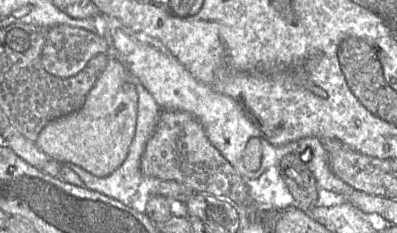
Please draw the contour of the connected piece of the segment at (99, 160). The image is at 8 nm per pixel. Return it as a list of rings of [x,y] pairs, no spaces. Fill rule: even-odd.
[[[110,58],[103,73],[86,97],[84,105],[77,111],[49,122],[39,133],[35,142],[45,154],[61,164],[73,163],[97,177],[113,173],[126,159],[133,141],[138,113],[138,94],[134,78],[120,58]]]

